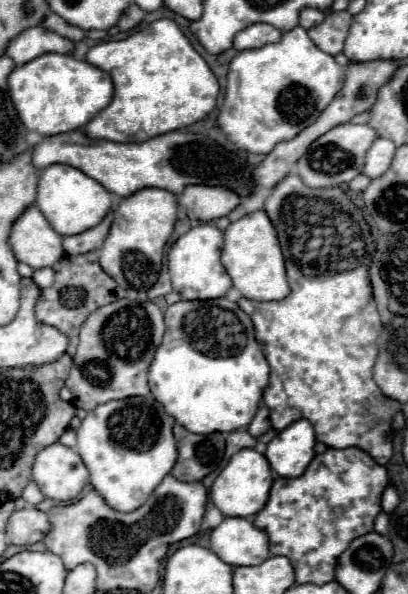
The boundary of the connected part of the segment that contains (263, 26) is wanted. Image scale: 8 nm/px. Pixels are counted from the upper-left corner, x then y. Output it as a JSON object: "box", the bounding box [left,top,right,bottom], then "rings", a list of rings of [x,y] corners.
{"box":[236,23,282,49],"rings":[[[254,23],[236,35],[236,49],[256,49],[260,45],[278,41],[282,33],[268,23]]]}

